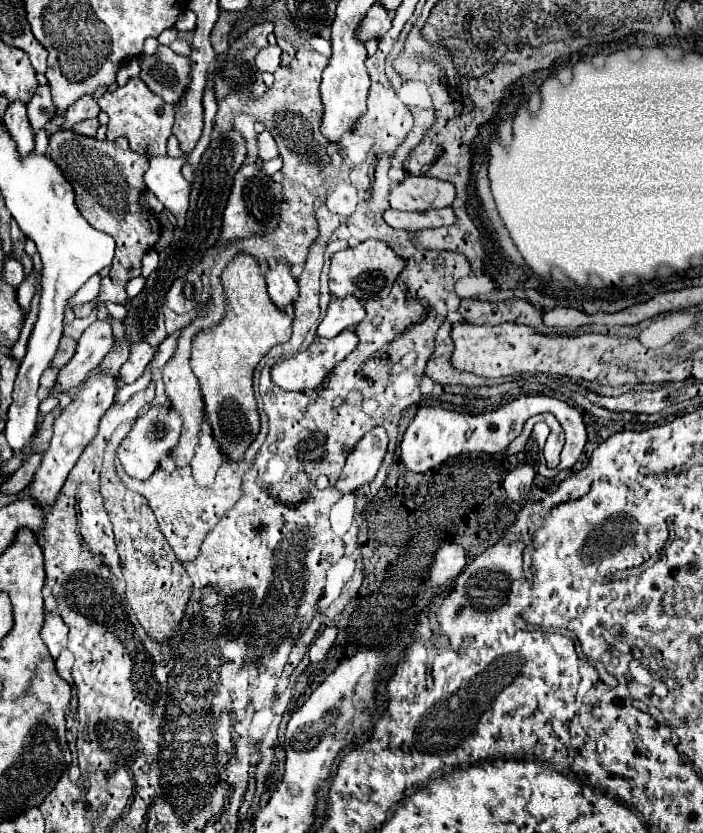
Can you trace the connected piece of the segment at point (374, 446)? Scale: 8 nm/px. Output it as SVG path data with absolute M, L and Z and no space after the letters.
M371 430L347 456L347 462L335 482L335 488L343 494L359 490L363 484L371 482L383 462L387 452L387 434L385 430Z

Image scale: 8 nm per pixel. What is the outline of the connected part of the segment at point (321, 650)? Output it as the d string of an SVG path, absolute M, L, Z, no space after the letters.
M335 626L325 628L323 634L317 636L317 640L313 642L313 646L309 648L309 658L311 658L311 662L319 662L319 660L323 660L323 658L327 656L331 644L335 642L335 636L337 636L337 628L335 628Z

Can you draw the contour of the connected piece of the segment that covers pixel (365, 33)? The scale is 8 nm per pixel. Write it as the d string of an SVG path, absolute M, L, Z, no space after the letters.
M375 4L375 6L365 14L365 18L361 20L359 30L357 30L357 38L363 40L363 42L367 42L367 40L371 40L371 38L381 40L381 38L387 34L389 28L391 28L391 18L389 18L387 10L385 10L381 4Z

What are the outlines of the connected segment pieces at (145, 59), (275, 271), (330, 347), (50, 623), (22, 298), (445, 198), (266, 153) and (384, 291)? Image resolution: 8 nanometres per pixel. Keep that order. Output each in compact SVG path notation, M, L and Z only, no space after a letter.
M159 46L153 56L141 54L141 72L139 78L165 98L169 104L177 104L185 86L189 86L189 60L175 54L169 46Z
M283 258L275 260L265 272L265 280L267 280L267 290L269 290L271 300L279 308L291 310L293 298L297 298L297 282L289 274L289 264Z
M345 330L345 332L337 334L337 336L331 338L331 340L323 340L323 338L317 338L317 336L315 336L315 340L309 344L307 350L295 354L295 356L283 360L283 362L273 364L273 366L271 366L271 380L273 380L279 388L283 388L283 390L317 388L317 386L323 382L323 378L335 368L335 364L341 362L341 360L357 346L357 342L359 342L359 338L357 338L357 334L351 332L351 330Z
M47 614L45 616L43 630L41 630L41 638L47 644L49 654L53 658L57 658L59 652L67 646L67 626L65 626L63 618L61 616L53 616L53 614Z
M31 274L29 278L25 278L21 282L21 286L17 288L17 304L21 306L21 310L25 314L29 312L29 302L31 302L31 298L35 294L35 288L37 288L37 276L35 274Z
M413 176L395 184L389 192L389 204L395 210L429 210L429 208L445 208L451 206L455 198L455 188L451 182L429 178L429 176Z
M267 132L257 134L257 156L259 156L259 160L271 160L271 158L279 156L273 136L269 136Z
M365 240L355 248L335 252L329 266L329 292L337 298L355 296L361 304L367 300L381 300L389 294L397 274L403 270L403 260L381 240Z

